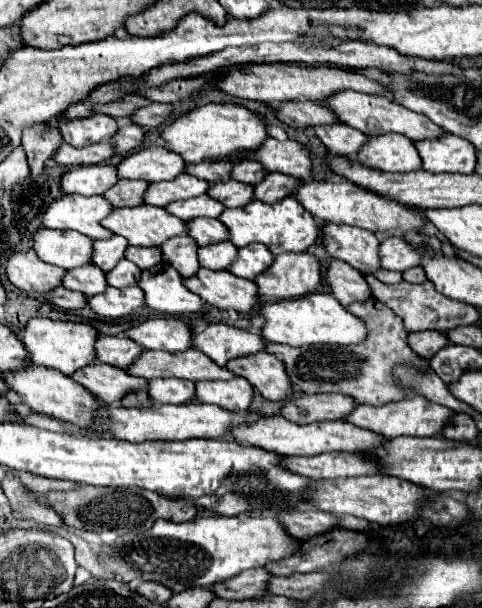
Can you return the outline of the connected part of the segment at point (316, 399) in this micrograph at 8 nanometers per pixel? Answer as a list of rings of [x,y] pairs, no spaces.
[[[302,395],[294,401],[288,401],[280,415],[298,425],[308,425],[316,421],[338,421],[358,407],[356,399],[348,399],[348,395]]]

